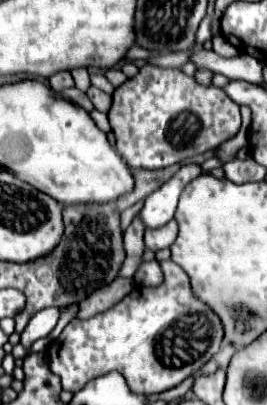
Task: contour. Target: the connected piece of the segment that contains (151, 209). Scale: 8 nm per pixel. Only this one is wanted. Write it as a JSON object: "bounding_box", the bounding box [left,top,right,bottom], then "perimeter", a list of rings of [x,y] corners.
{"bounding_box":[140,164,202,228],"perimeter":[[[198,164],[182,166],[164,186],[160,186],[156,192],[152,192],[146,198],[146,204],[140,212],[140,220],[146,228],[160,228],[164,226],[176,212],[178,198],[188,182],[192,182],[196,176],[200,176],[202,170]]]}

